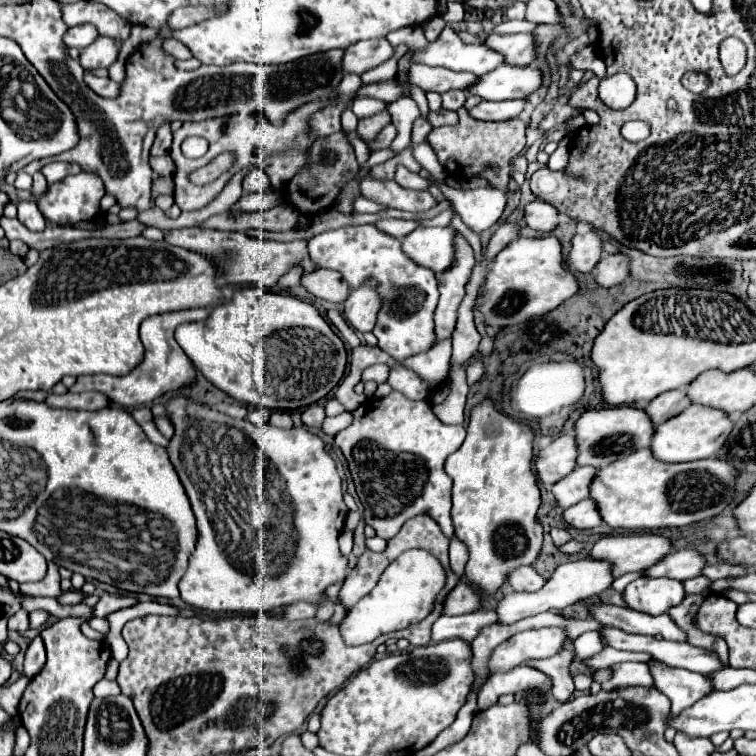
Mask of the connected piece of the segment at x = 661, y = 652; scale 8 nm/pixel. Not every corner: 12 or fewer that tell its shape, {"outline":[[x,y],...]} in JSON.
{"outline":[[602,626],[616,650],[646,652],[668,666],[708,674],[714,652]]}

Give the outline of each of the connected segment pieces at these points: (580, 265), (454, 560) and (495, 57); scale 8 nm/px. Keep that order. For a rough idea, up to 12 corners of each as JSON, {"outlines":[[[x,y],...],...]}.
{"outlines":[[[576,234],[566,264],[590,272],[602,256],[602,238]],[[454,536],[450,542],[450,570],[462,576],[466,546]],[[450,26],[428,42],[422,30],[390,32],[412,64],[480,76],[504,62],[484,44],[466,46]]]}

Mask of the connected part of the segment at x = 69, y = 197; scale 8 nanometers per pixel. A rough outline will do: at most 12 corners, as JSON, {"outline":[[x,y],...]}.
{"outline":[[80,172],[49,184],[38,208],[54,224],[102,212],[102,180]]}

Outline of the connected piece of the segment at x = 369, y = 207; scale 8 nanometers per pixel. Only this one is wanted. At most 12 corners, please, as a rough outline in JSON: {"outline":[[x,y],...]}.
{"outline":[[363,196],[354,201],[357,213],[377,213],[387,210]]}

